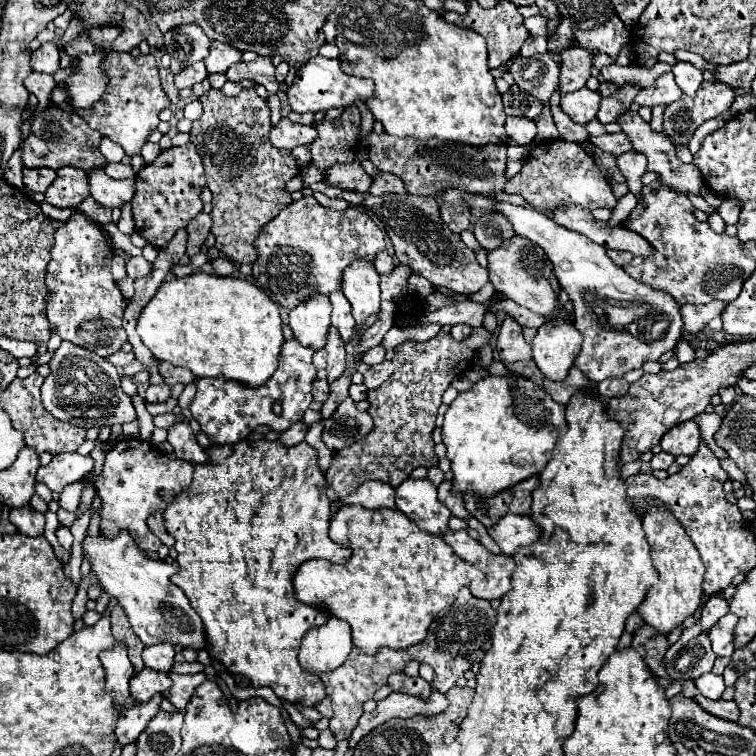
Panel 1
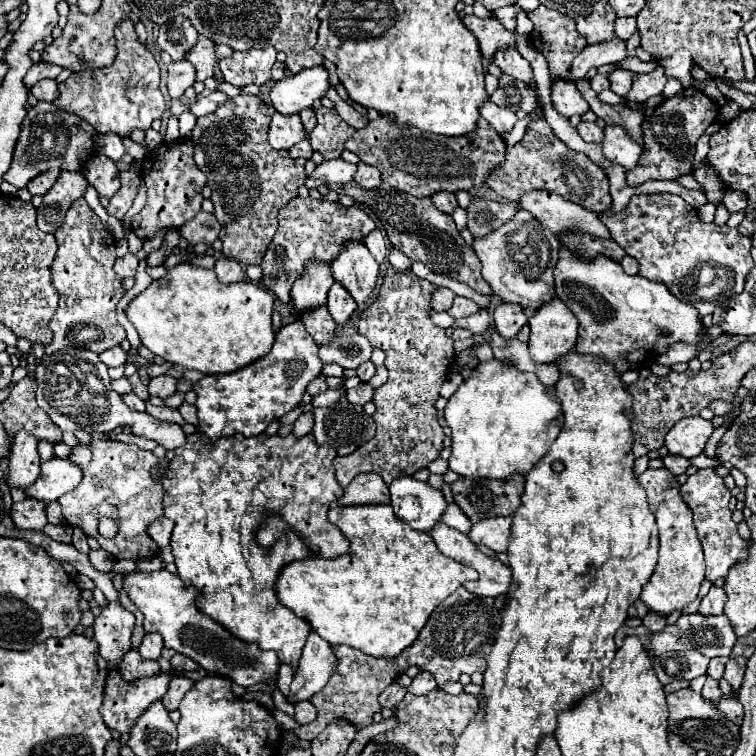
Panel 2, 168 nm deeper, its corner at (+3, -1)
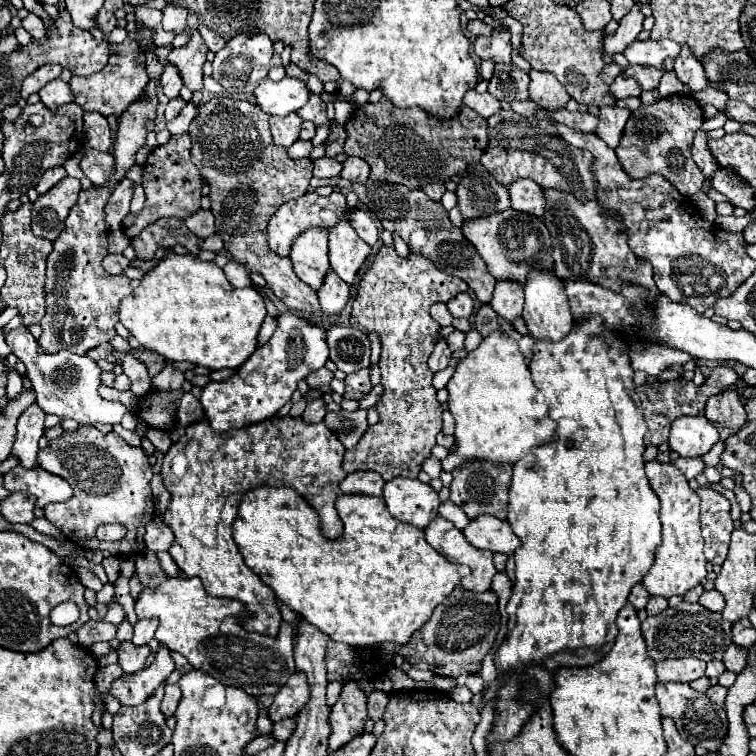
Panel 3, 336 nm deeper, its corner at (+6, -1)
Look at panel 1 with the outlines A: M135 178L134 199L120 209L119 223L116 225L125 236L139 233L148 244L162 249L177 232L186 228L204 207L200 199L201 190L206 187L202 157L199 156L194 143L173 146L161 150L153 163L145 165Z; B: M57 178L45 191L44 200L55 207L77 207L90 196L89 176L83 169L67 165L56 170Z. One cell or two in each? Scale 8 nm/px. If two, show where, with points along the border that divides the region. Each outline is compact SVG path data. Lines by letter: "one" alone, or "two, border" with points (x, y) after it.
A: two, border (130, 204), (133, 227), (136, 232)
B: one

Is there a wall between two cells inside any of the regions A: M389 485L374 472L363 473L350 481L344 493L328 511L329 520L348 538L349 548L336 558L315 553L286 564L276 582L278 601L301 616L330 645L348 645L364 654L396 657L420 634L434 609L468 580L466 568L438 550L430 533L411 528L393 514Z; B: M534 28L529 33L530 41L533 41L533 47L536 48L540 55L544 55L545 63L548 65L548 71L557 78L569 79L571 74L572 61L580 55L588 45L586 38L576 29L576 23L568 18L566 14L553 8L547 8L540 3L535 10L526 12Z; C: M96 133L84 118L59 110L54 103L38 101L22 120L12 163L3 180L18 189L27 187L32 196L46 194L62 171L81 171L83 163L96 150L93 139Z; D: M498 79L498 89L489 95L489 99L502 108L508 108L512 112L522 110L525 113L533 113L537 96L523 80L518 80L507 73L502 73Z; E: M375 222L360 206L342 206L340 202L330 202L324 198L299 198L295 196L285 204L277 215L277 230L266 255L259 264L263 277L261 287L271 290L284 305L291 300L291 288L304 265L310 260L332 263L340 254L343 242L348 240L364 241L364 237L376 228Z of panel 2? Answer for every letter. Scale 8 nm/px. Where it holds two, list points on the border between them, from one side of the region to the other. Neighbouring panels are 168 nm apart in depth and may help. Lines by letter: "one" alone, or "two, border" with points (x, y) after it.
A: two, border (336, 504), (383, 503), (389, 505)
B: one
C: two, border (63, 170), (59, 167), (51, 167), (33, 178), (27, 186)
D: one
E: one

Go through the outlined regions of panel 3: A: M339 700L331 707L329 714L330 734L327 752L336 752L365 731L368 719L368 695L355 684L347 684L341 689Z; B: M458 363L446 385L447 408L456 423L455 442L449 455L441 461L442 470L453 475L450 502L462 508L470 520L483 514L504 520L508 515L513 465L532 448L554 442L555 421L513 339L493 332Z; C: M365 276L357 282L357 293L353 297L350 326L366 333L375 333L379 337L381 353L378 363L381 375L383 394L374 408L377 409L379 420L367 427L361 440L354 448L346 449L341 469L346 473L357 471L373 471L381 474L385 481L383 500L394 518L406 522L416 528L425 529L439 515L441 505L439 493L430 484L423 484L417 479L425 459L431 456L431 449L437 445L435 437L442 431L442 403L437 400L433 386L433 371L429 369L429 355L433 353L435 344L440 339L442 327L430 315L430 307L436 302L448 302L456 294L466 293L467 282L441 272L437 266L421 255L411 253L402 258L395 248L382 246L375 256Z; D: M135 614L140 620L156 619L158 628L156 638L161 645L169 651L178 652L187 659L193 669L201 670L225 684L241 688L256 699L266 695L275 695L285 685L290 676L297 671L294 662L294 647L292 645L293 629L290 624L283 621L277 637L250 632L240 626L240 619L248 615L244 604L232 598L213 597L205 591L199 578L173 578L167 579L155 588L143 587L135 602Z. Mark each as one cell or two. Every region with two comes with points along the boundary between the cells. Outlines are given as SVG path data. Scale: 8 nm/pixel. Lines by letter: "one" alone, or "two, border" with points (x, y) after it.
A: one
B: two, border (512, 465), (475, 460), (451, 472)
C: two, border (416, 479), (398, 476), (386, 481)
D: one

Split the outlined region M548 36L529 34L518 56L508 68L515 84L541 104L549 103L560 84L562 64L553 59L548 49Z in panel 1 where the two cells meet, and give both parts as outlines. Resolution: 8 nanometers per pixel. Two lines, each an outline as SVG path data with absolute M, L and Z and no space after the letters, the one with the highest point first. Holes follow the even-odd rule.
M529 34L529 37L527 37L525 43L521 46L518 55L521 57L532 57L533 55L537 55L537 53L545 53L545 51L549 50L548 40L548 36L543 37Z
M550 50L532 57L516 56L508 68L515 84L541 104L549 103L551 95L560 84L562 64L553 59Z

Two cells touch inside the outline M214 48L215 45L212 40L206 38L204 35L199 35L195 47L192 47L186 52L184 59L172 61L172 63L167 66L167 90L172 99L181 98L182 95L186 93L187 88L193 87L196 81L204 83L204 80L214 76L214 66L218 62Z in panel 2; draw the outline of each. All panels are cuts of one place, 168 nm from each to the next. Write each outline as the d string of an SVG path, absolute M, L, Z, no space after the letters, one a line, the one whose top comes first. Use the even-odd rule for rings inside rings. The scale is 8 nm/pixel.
M199 35L195 47L189 49L184 55L184 59L193 64L197 82L204 83L204 80L214 76L214 66L218 62L214 48L212 40Z
M182 59L172 61L168 66L167 90L172 99L181 98L187 88L193 87L196 82L196 71L192 63Z

